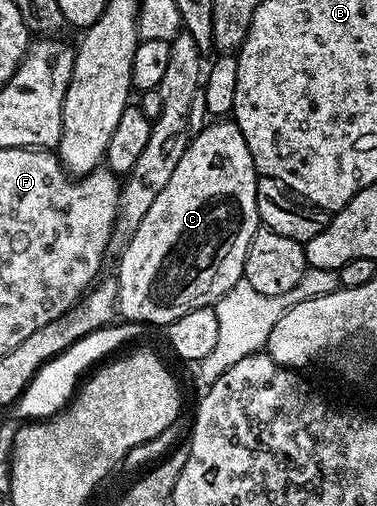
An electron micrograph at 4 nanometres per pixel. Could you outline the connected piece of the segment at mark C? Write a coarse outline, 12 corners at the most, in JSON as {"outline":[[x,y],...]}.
{"outline":[[210,121],[124,244],[122,320],[242,282],[258,231],[242,130]]}

